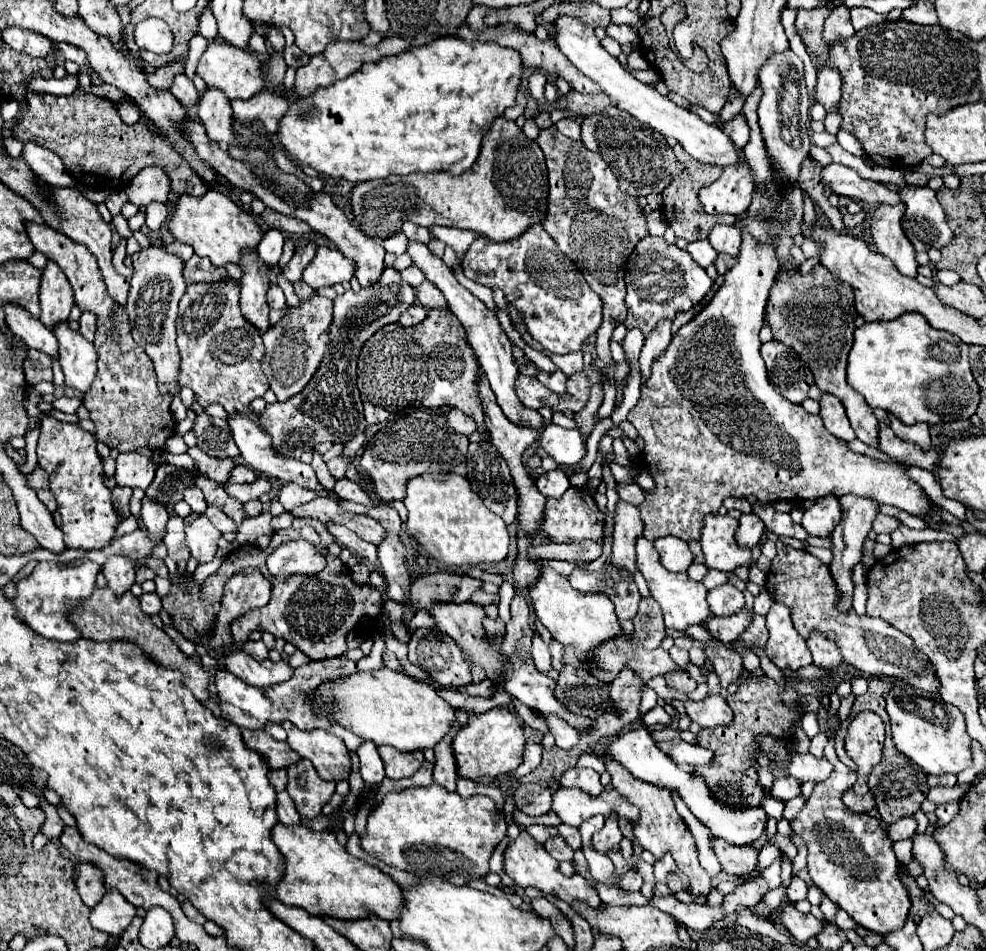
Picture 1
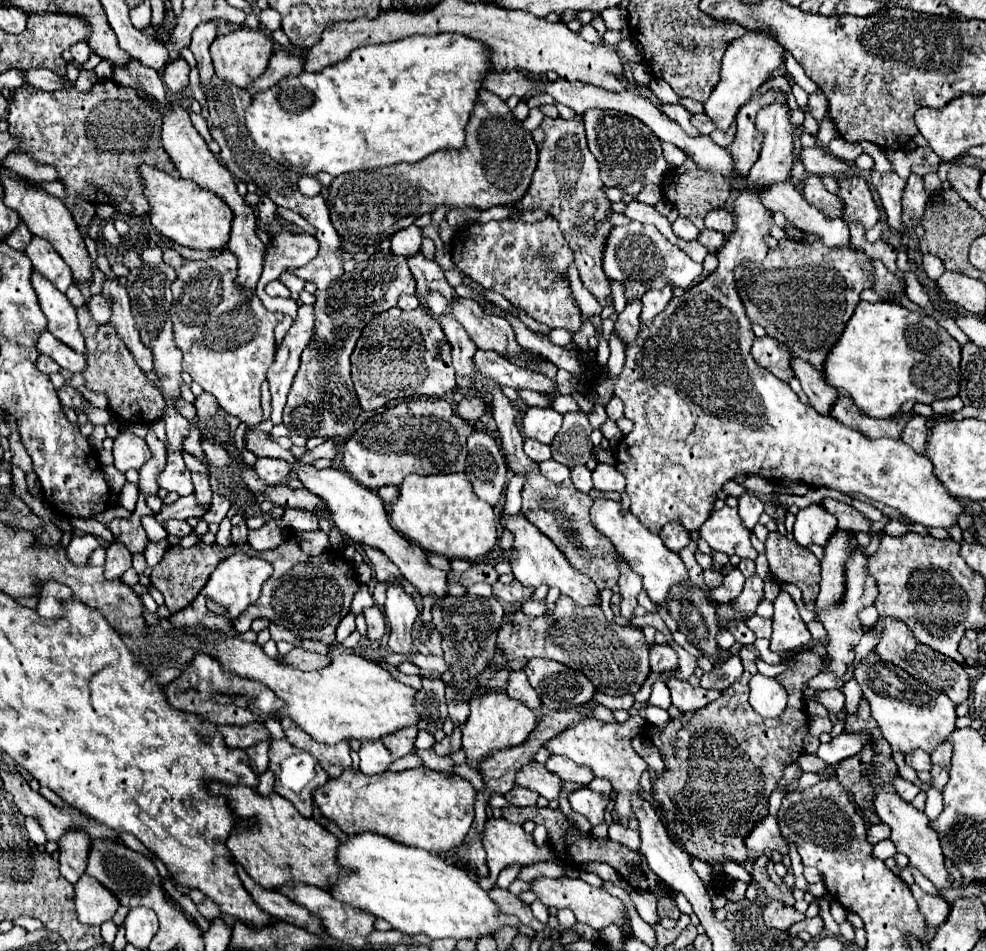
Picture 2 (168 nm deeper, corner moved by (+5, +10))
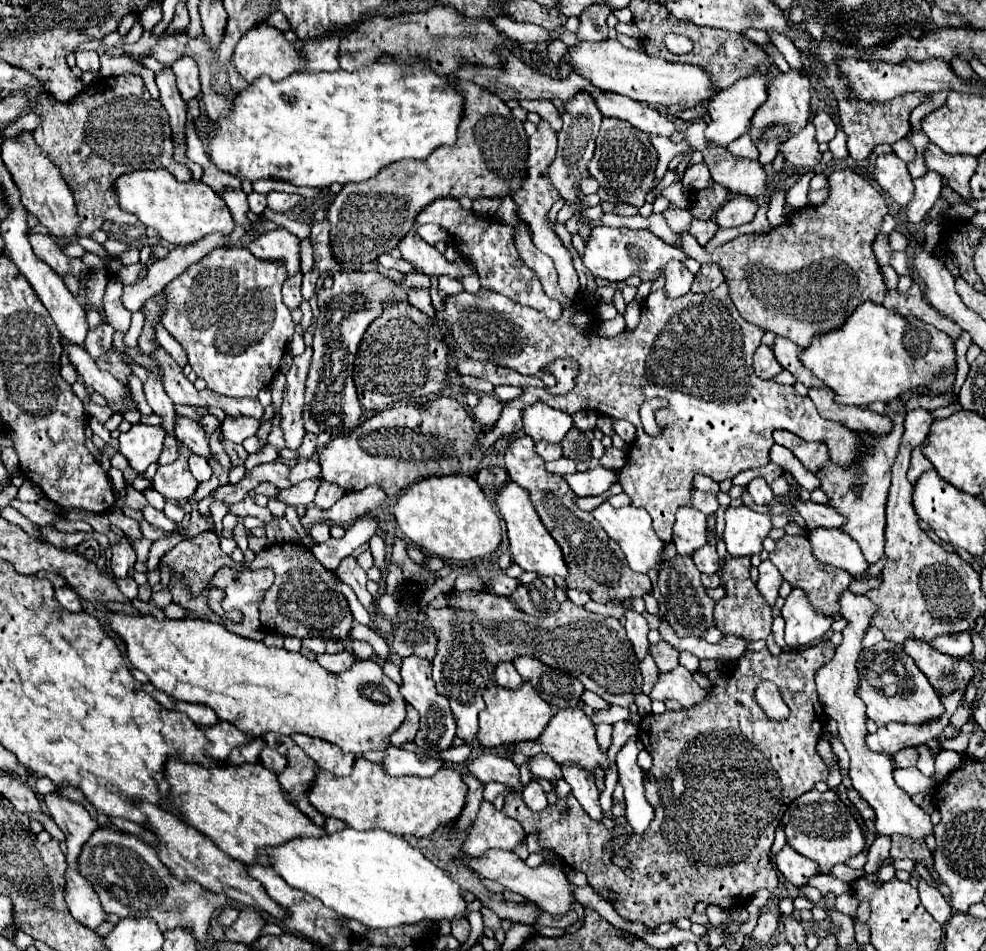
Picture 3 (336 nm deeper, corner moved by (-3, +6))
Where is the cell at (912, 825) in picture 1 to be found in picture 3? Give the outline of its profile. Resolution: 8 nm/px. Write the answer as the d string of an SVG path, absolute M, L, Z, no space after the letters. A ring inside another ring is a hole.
M876 836L876 840L870 846L870 852L868 852L868 862L864 866L864 872L874 874L880 868L880 862L884 858L888 858L888 854L890 854L890 838L888 836Z

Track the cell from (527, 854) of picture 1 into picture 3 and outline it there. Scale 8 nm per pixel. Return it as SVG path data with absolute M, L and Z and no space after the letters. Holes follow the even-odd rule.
M482 802L480 814L472 824L468 838L464 840L464 852L470 856L484 856L484 852L492 848L510 852L524 840L526 832L516 820L498 812L494 804Z

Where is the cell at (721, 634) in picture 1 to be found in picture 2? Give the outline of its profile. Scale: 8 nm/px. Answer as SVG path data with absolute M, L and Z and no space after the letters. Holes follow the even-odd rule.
M754 574L752 578L746 580L742 594L736 600L732 600L732 604L744 614L754 614L762 598L764 598L764 580L758 574Z

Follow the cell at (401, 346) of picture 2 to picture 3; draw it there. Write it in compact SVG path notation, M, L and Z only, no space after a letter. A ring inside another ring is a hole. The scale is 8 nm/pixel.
M408 302L390 306L378 316L366 330L356 360L354 360L354 384L358 390L358 398L362 408L366 410L384 410L398 400L414 400L414 398L430 398L442 394L450 386L450 366L448 366L448 346L444 336L434 328L434 318L428 318Z

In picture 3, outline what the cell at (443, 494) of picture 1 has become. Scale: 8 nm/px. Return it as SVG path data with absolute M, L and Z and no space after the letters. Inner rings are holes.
M432 476L412 484L396 502L394 516L400 530L426 554L450 562L482 558L498 550L502 542L500 518L476 484L468 476Z

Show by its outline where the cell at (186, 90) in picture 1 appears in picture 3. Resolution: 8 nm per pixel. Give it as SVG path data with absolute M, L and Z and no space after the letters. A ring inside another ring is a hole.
M180 58L172 64L172 70L176 74L176 84L182 94L182 98L188 102L190 98L196 98L200 94L200 80L198 80L198 68L192 58Z

